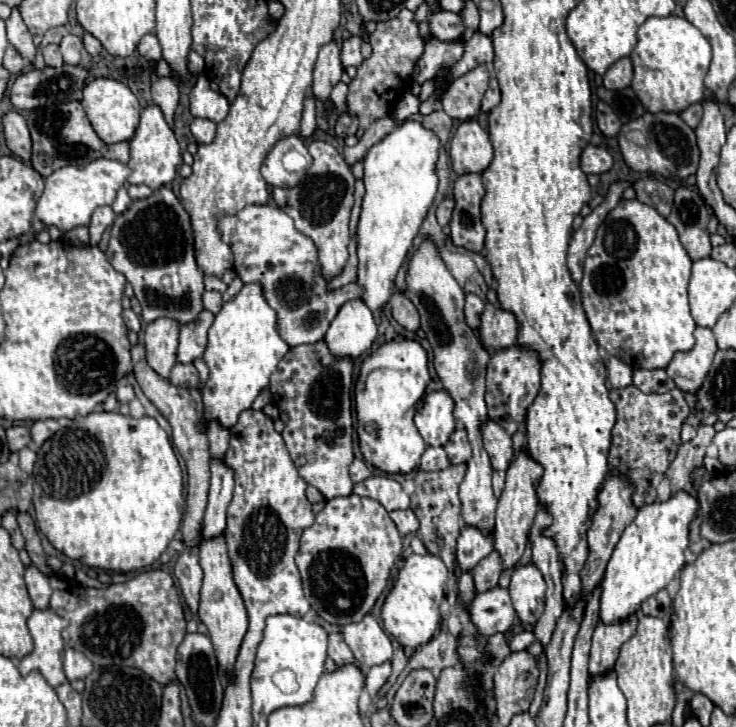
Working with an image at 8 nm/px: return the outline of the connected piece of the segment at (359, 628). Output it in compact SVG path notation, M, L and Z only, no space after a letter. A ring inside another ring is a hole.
M366 614L360 622L346 624L342 634L346 644L350 644L356 660L368 668L384 664L392 658L392 642L372 614Z

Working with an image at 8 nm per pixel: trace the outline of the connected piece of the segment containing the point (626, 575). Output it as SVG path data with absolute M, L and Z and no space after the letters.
M678 492L666 502L646 504L638 516L626 526L616 544L604 578L600 582L600 622L618 624L640 610L640 604L666 588L666 584L684 566L684 550L688 546L688 524L694 518L698 502L688 492Z

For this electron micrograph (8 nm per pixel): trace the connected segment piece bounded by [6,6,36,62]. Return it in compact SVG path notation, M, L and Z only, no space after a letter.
M18 6L12 8L12 14L10 18L6 20L6 32L8 32L8 40L14 48L18 48L18 52L22 52L22 56L26 60L34 60L34 54L36 54L36 46L32 42L32 34L28 30L28 26L24 24L22 16L20 16L20 10Z

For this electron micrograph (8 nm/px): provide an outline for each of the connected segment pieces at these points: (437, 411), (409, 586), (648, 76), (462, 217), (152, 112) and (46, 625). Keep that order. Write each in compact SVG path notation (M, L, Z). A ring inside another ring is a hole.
M446 390L428 392L422 400L422 406L416 410L414 422L428 446L444 446L450 434L456 428L454 416L454 400Z
M410 554L382 606L382 622L386 632L390 632L402 646L418 648L426 644L440 628L440 602L444 600L446 580L448 570L438 556Z
M682 16L648 18L638 30L638 44L630 54L634 64L632 90L648 112L682 112L704 98L704 76L710 66L710 44L704 34Z
M464 174L454 184L454 214L450 222L450 238L456 246L472 252L484 248L484 226L480 220L480 200L484 198L484 186L480 174Z
M156 104L154 106L146 106L142 110L140 124L136 128L134 138L130 140L130 154L132 154L130 162L128 162L128 166L132 168L132 174L128 176L130 184L146 184L148 188L152 188L156 192L158 188L170 184L176 178L178 164L182 164L180 146L176 142L174 132L166 124L162 110Z
M34 610L28 618L28 628L34 638L34 650L20 660L18 670L22 676L30 672L30 668L40 670L46 682L56 688L58 684L66 682L62 656L64 656L64 642L60 632L68 626L68 620L60 618L54 610Z

